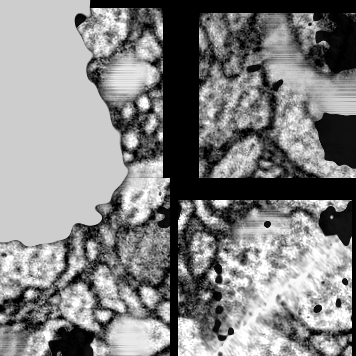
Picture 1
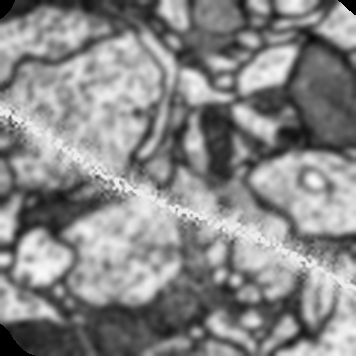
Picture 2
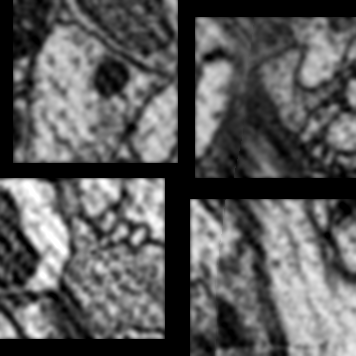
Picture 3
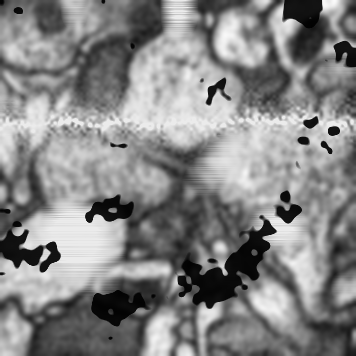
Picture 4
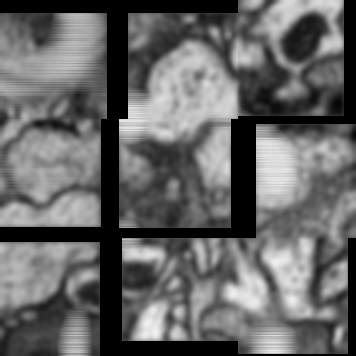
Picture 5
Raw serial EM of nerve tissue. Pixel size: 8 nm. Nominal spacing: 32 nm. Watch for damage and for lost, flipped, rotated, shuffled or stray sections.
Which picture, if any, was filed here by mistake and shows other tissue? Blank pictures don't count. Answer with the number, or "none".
3

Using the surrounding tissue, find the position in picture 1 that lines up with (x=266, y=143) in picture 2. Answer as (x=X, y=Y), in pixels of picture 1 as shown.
(x=302, y=48)

